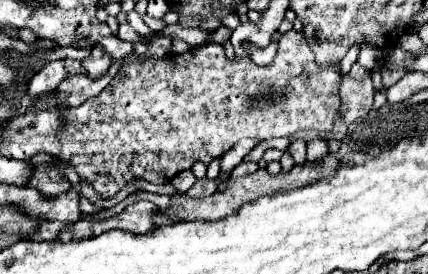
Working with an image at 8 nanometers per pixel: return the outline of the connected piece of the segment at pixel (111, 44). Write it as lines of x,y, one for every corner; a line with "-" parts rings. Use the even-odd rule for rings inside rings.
110,35
108,39
100,41
100,47
104,49
104,53
112,59
112,63
120,61
122,57
126,57
132,51
132,43
130,41
120,41
118,37

